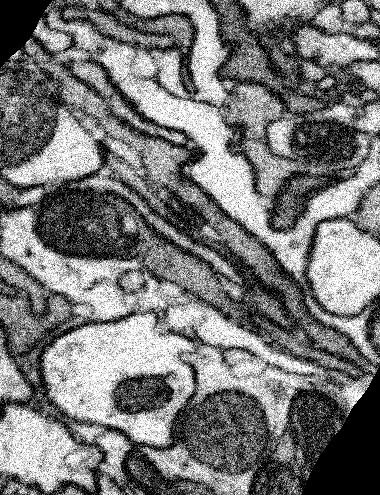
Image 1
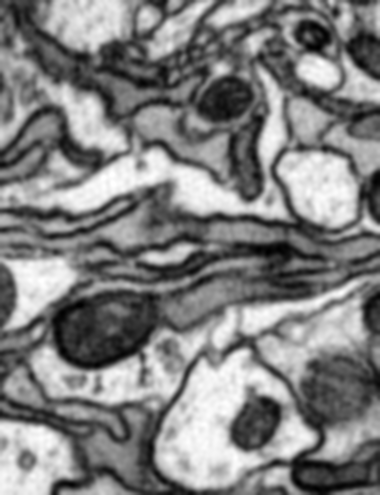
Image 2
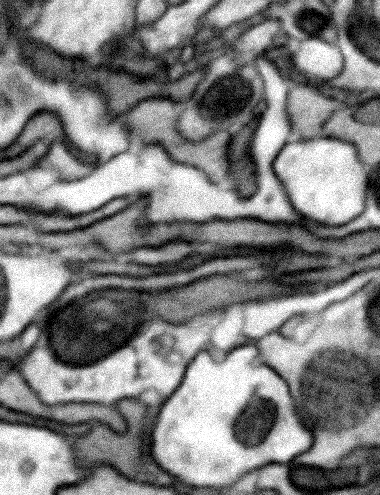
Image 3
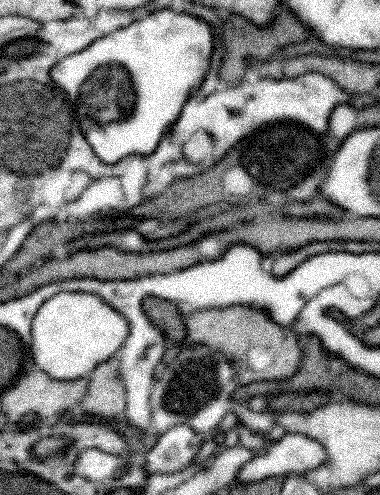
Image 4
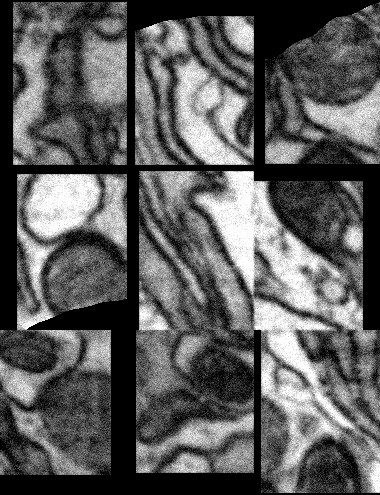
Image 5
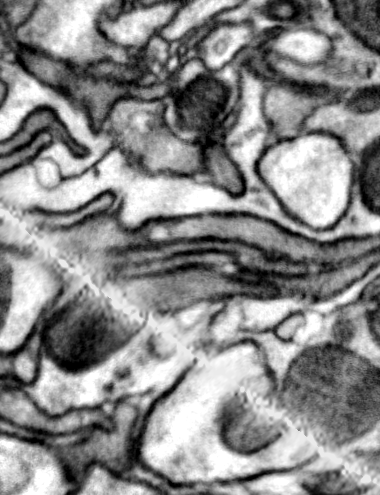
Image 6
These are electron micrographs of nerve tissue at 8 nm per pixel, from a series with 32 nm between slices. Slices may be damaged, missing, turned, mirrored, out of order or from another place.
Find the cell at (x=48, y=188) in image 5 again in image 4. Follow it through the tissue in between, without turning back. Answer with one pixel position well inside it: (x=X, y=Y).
(x=72, y=337)

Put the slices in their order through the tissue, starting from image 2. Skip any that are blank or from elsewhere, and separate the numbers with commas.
2, 3, 1, 5, 6, 4

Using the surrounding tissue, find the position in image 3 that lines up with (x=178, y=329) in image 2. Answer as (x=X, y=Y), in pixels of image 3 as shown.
(x=174, y=324)

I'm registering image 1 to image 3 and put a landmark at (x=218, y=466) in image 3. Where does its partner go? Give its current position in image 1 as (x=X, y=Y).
(x=82, y=403)

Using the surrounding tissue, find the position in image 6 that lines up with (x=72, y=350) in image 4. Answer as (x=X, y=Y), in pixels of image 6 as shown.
(x=313, y=164)

